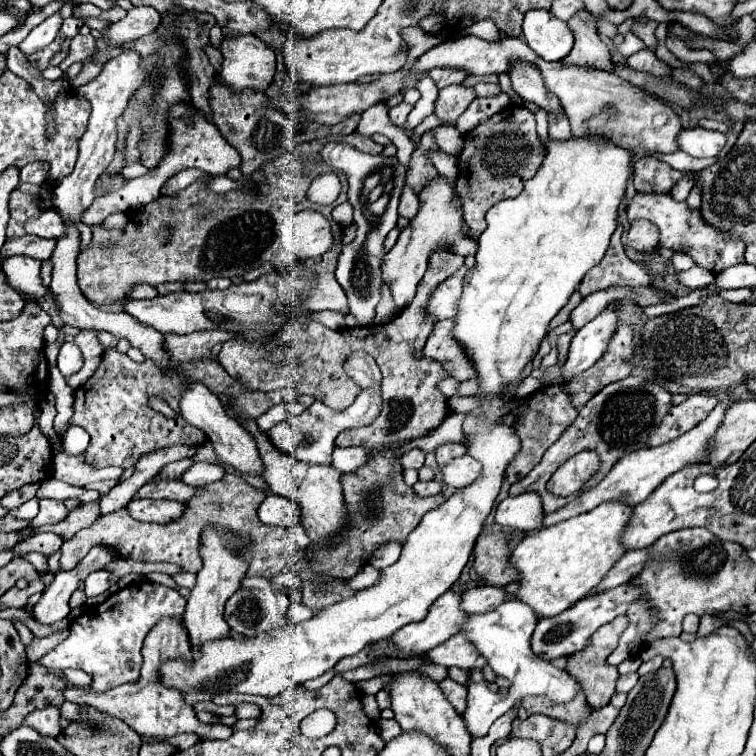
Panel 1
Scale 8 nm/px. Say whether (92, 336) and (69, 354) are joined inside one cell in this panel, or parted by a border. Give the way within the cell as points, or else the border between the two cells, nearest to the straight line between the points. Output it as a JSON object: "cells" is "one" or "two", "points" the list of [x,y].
{"cells":"two","points":[[65,376],[70,376],[73,375],[75,372],[78,372],[83,365],[83,357],[80,348],[73,342]]}

